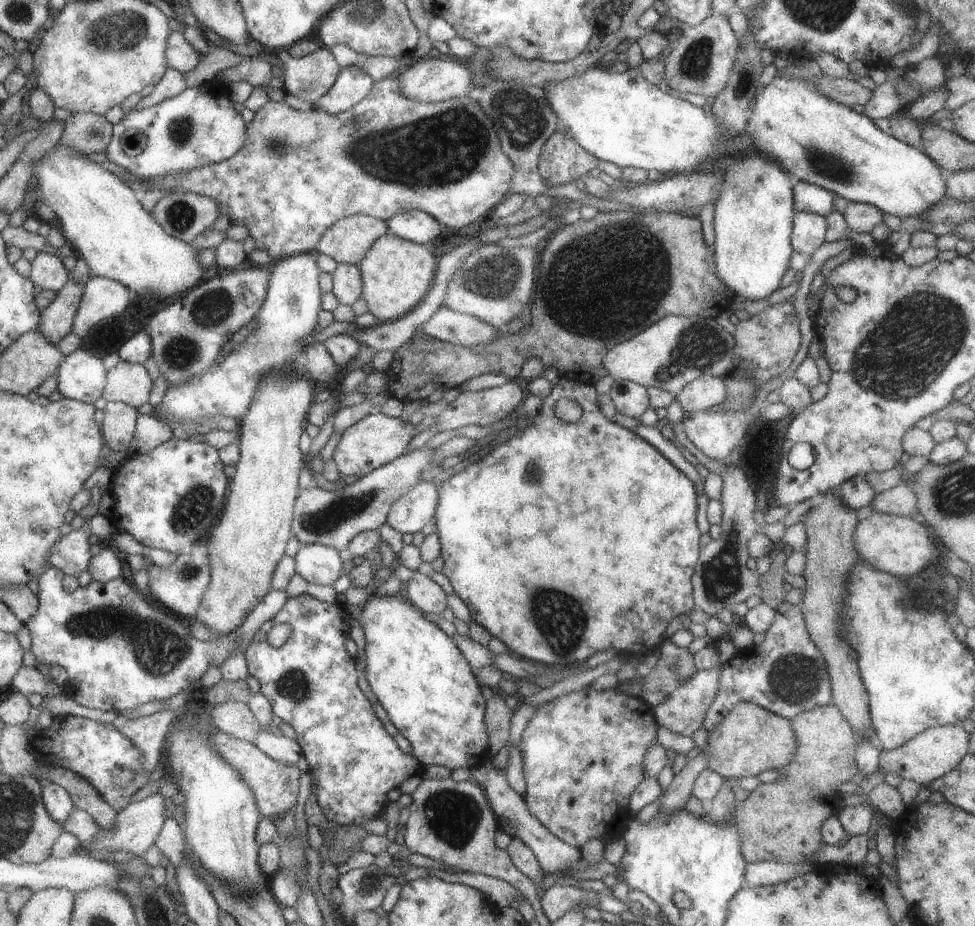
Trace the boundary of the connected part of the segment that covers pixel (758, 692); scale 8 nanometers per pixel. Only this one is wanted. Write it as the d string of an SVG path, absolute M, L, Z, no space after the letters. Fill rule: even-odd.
M782 601L763 636L765 638L759 644L737 650L719 672L715 694L701 721L701 727L706 731L710 731L737 703L753 703L786 719L811 707L830 703L830 678L807 634L800 606Z

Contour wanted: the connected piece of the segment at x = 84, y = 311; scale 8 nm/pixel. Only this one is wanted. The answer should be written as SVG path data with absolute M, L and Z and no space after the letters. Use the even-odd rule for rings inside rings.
M91 277L83 286L70 332L81 339L91 327L103 322L99 320L119 315L131 302L129 292L121 282L104 277Z

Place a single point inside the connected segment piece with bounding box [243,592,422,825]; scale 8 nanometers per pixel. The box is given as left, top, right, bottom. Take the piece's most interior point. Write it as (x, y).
(310, 682)

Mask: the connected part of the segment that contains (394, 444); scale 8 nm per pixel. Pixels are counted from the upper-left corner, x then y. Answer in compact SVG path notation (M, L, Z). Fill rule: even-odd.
M379 412L367 414L341 434L333 451L332 460L338 476L357 475L363 477L375 468L384 466L402 456L407 445L413 439L417 426L405 424L400 418L389 418Z

